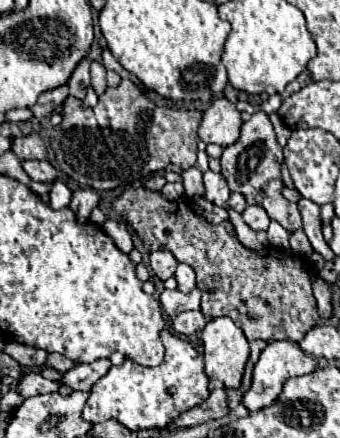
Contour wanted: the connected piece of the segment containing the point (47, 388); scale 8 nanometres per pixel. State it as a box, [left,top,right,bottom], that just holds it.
[17,372,57,398]

